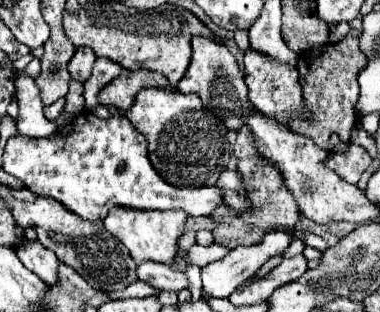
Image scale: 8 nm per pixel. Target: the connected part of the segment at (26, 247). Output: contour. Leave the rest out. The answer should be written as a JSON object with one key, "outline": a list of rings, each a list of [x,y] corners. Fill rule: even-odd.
{"outline":[[[22,237],[18,241],[18,259],[26,269],[36,273],[44,283],[54,285],[56,283],[56,267],[58,267],[58,257],[54,251],[46,249],[40,245],[40,241],[28,241]]]}

